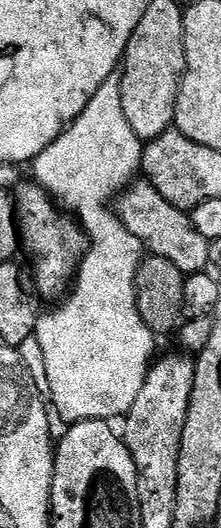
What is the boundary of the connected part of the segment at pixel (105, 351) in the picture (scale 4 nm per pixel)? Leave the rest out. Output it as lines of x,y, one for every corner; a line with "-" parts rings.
113,74
110,78
106,78
106,82
102,82
102,86
98,86
98,94
94,94
94,98
90,98
90,102
86,106
86,110
82,110
82,114
78,114
78,118
65,128
64,133
60,135
54,142
50,142
50,146
46,146
46,150
42,150
42,154
38,154
36,159
31,161
30,169
34,175
35,183
46,189
49,196
53,200
59,202
69,213
74,214
81,228
84,230
86,237
86,251
84,261
80,263
74,277
74,283
70,288
70,295
63,301
65,302
61,308
56,308
53,312
48,312
39,317
36,321
36,334
34,344
40,347
40,356
44,359
44,376
48,379
48,388
46,384
46,392
50,397
51,407
65,420
65,425
71,426
82,422
83,420
107,420
115,421
117,418
127,416
128,411
134,406
134,398
138,398
138,393
142,391
142,386
148,377
148,369
153,363
154,355
152,351
158,343
157,337
146,326
146,322
142,322
142,318
138,314
138,306
136,305
136,271
141,260
146,255
146,249
138,238
134,238
134,234
130,234
126,230
126,226
116,215
111,207
108,208
104,203
107,202
108,196
111,198
119,197
120,193
127,189
128,185
137,179
138,173
142,168
144,158
144,144
138,138
138,134
134,134
134,130
130,130
130,122
126,122
126,114
122,114
122,90
120,89
119,75

